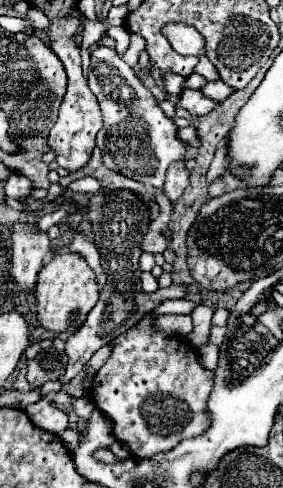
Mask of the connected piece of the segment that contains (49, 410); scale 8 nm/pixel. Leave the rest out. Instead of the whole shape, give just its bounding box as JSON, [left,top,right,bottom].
[25,397,67,435]

